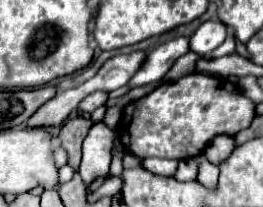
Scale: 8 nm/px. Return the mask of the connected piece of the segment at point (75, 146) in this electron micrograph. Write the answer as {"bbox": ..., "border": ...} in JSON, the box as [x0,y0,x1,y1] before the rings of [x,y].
{"bbox":[60,118,94,168],"border":[[[70,118],[62,128],[60,128],[60,142],[62,148],[68,152],[68,164],[72,168],[80,166],[80,154],[82,154],[82,140],[86,138],[88,130],[94,126],[90,118]]]}

